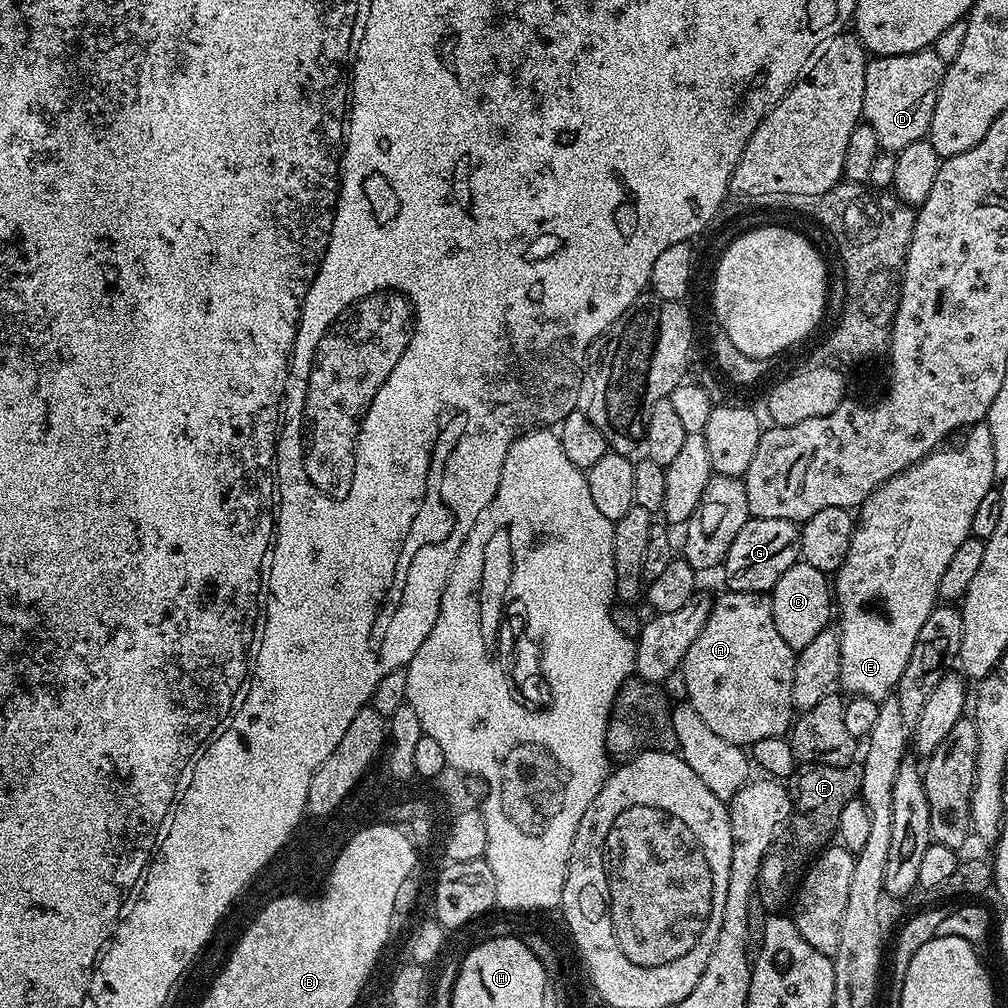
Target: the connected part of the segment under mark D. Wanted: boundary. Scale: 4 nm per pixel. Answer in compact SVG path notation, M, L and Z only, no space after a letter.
M932 48L897 56L872 56L869 59L862 120L872 127L883 151L898 153L910 146L910 142L927 137L945 67L945 60L938 58Z

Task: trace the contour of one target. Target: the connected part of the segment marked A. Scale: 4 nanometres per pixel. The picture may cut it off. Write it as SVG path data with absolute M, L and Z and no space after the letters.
M725 591L725 596L716 596L710 618L706 618L706 626L702 626L702 634L694 638L694 646L686 650L686 658L682 665L686 690L688 691L687 703L702 716L704 722L719 738L724 738L726 742L739 746L750 746L754 742L762 742L762 738L774 738L784 736L791 729L794 723L794 709L792 706L792 687L794 686L794 666L796 665L796 652L790 646L786 646L786 641L782 639L782 634L778 634L778 626L774 626L774 614L772 613L772 597L762 592L733 592Z

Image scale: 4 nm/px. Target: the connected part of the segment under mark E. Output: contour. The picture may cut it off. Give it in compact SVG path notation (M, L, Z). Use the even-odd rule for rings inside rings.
M984 422L973 424L971 428L963 429L951 442L890 478L860 505L854 520L850 550L844 565L834 576L838 620L840 616L838 684L841 689L845 688L845 693L865 696L877 702L883 702L895 693L902 670L906 670L906 662L910 662L910 650L914 650L918 630L922 630L926 618L930 618L933 608L937 607L938 582L942 582L942 574L946 566L950 566L950 558L954 558L958 546L972 536L974 513L985 494L997 483L994 462L990 430ZM875 600L880 603L880 608L872 608Z

